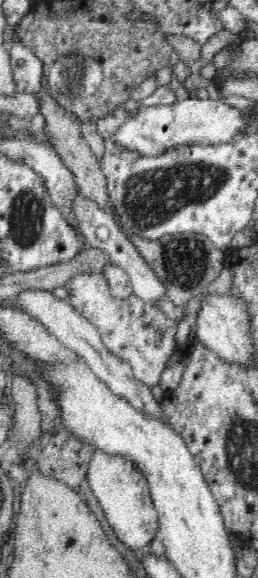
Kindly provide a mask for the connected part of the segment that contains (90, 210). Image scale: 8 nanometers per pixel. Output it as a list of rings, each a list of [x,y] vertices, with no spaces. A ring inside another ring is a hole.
[[[80,192],[74,196],[73,215],[79,225],[80,232],[86,238],[91,247],[104,250],[108,254],[111,264],[121,267],[128,274],[134,290],[134,297],[140,300],[155,303],[161,296],[166,294],[164,282],[149,268],[147,261],[141,256],[133,241],[119,228],[112,214],[106,212],[95,204],[91,199],[84,197]]]

